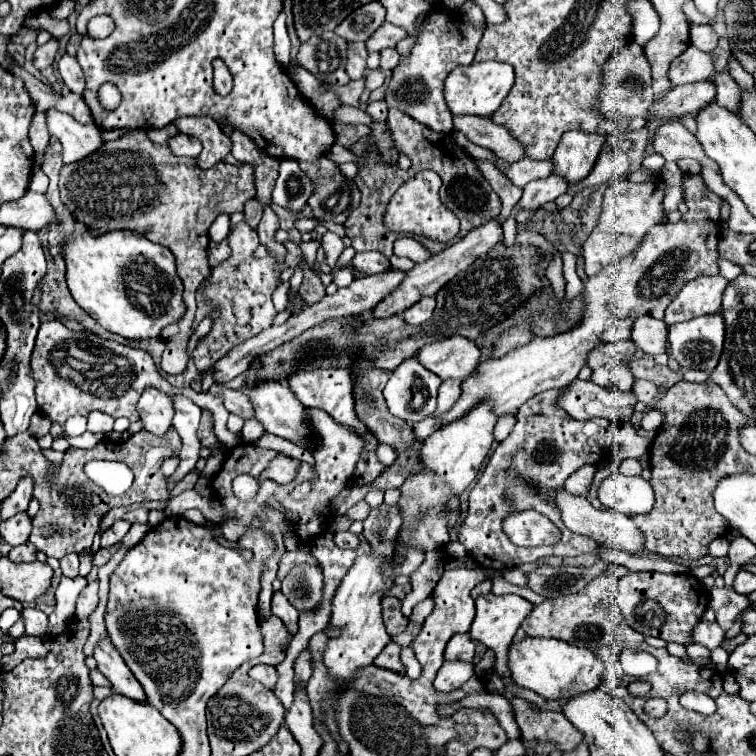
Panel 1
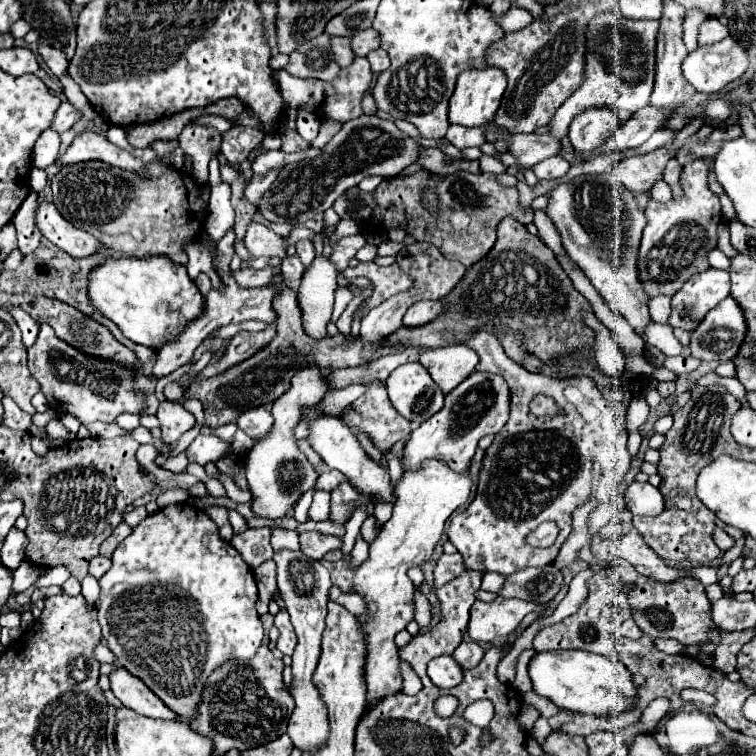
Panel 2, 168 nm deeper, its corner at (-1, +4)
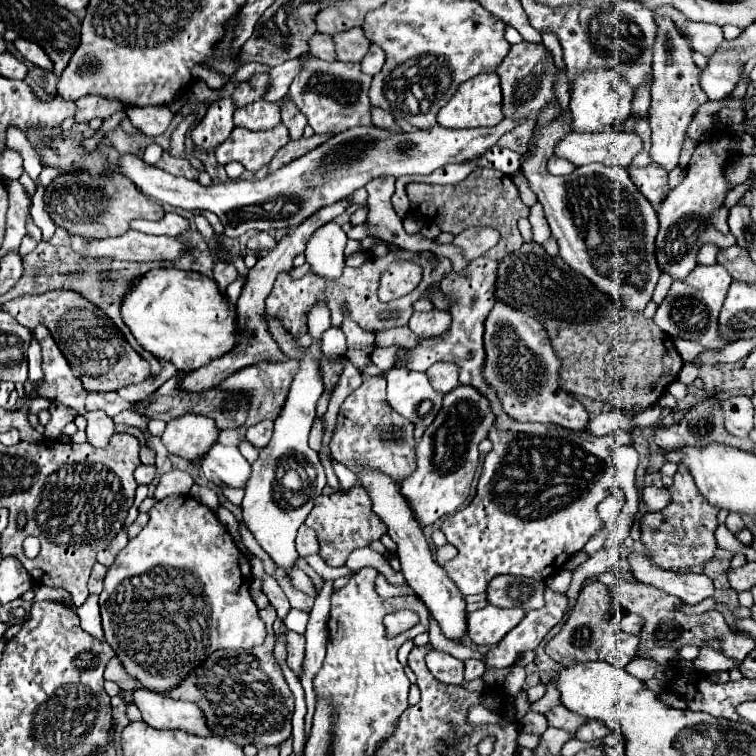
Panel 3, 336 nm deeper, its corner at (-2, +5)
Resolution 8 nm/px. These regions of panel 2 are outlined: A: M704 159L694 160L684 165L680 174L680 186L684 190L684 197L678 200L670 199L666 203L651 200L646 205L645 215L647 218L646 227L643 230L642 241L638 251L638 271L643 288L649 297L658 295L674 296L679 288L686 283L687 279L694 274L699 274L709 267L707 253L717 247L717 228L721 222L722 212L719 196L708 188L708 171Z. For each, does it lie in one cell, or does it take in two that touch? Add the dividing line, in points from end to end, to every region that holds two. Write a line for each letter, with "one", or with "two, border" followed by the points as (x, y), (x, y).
A: one

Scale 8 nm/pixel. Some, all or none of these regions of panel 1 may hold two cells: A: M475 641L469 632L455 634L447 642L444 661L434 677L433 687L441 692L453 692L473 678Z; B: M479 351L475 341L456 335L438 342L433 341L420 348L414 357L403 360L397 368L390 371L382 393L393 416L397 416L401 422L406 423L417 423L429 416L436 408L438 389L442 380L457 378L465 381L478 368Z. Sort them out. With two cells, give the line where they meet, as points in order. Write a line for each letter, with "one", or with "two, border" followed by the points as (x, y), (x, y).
A: two, border (444, 661), (458, 660), (472, 661)
B: two, border (415, 356), (419, 362), (441, 380)

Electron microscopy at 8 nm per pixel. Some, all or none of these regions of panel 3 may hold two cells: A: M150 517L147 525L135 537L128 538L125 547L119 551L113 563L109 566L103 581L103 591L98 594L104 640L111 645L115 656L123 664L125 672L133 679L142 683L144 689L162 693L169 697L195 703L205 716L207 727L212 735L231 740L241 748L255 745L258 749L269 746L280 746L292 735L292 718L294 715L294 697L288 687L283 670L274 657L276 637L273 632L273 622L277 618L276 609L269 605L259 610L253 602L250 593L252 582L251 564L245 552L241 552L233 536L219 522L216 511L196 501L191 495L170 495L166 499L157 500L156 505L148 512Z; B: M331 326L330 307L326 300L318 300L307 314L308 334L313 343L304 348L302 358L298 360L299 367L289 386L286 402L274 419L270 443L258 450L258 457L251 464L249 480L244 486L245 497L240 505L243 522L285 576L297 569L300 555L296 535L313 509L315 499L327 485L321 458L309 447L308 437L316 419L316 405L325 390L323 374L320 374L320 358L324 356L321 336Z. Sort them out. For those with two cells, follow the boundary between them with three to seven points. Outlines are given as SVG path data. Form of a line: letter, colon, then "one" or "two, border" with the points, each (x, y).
A: two, border (260, 610), (257, 615), (265, 626), (261, 644), (246, 649), (219, 648), (168, 694)
B: one

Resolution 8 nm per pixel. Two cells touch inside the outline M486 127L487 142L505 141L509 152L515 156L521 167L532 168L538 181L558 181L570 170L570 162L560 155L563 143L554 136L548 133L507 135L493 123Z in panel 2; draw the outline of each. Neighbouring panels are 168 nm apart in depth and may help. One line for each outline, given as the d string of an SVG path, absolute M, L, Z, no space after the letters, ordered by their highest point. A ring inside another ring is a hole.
M489 123L486 127L487 142L505 141L509 152L515 156L522 168L524 166L533 168L542 160L559 156L563 150L561 140L548 133L507 135L502 129L495 127L493 123Z
M561 155L554 156L553 158L547 158L538 162L538 165L535 165L532 170L535 176L538 178L538 181L542 180L559 180L562 179L564 175L570 170L570 162L562 158Z

